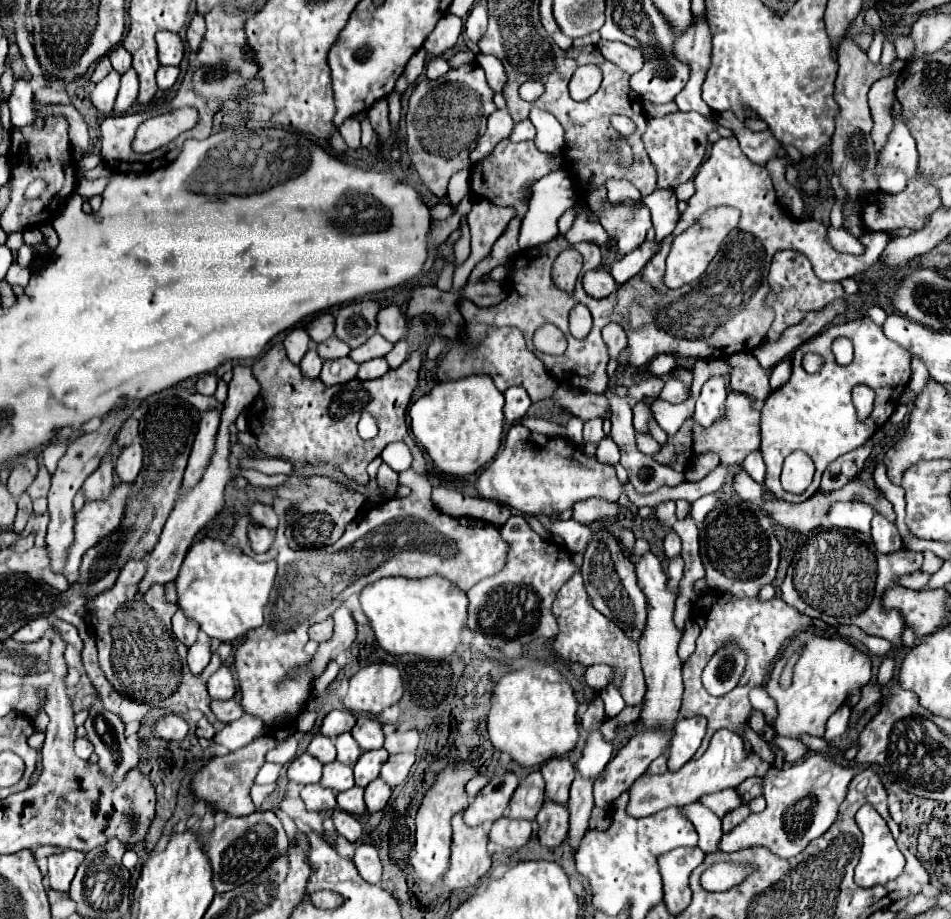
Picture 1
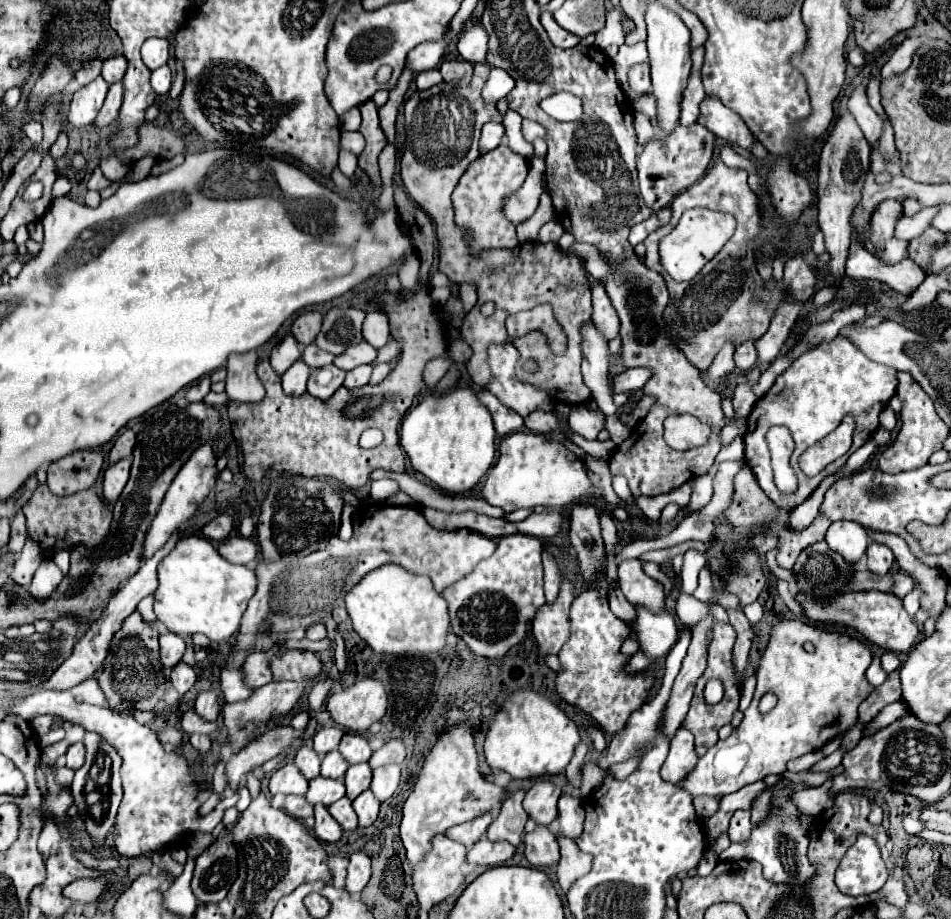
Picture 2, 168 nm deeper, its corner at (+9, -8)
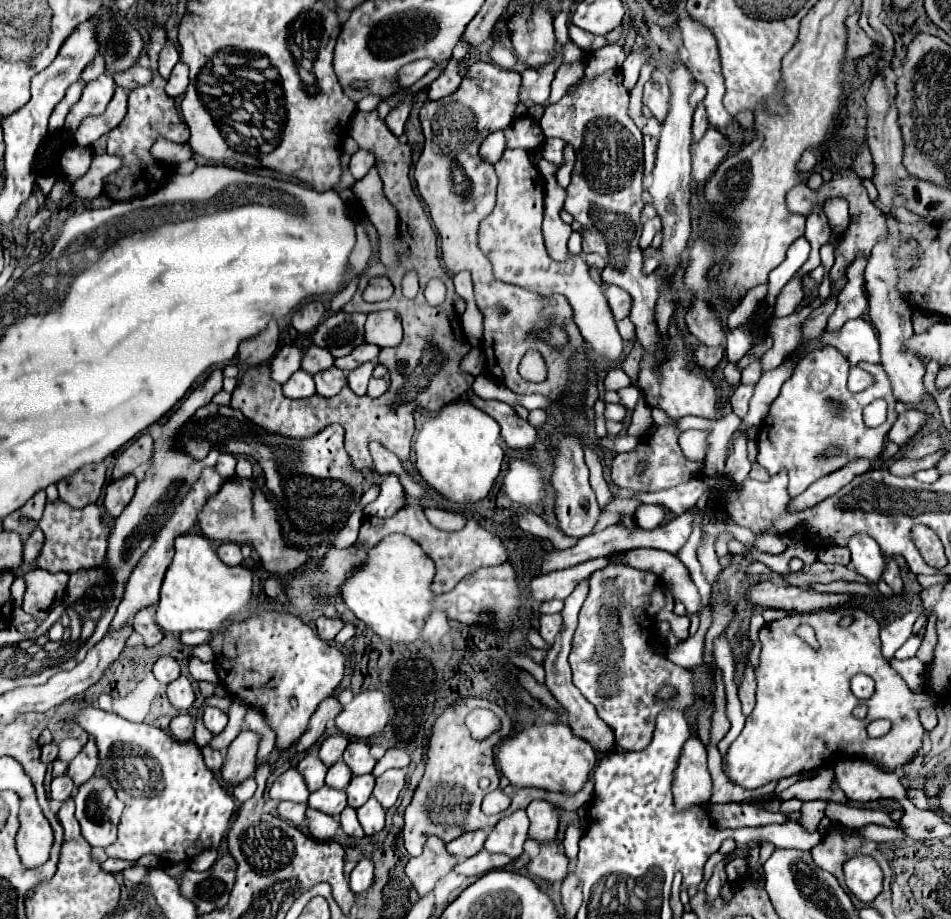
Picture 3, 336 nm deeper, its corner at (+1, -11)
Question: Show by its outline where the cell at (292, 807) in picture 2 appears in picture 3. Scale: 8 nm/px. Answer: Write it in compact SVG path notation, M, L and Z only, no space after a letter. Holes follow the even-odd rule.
M281 802L279 804L279 816L287 822L293 822L295 826L305 822L305 812L307 812L307 804L295 804L295 802Z

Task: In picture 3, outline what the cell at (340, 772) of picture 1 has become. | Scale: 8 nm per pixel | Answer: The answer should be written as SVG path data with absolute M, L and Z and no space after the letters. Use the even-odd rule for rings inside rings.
M323 786L309 796L309 806L315 810L323 810L329 816L339 816L341 810L347 806L345 790L335 790L329 786Z

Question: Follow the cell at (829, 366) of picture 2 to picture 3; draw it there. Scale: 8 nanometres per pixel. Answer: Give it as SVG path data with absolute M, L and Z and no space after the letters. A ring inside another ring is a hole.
M823 346L809 352L795 366L793 376L783 384L781 394L775 398L769 414L763 418L757 434L757 462L769 472L769 476L775 476L781 468L789 470L787 492L791 498L799 496L815 480L847 466L849 462L857 458L875 460L883 452L887 432L897 418L897 398L893 396L889 376L887 372L883 372L881 364L859 362L859 366L869 370L869 374L873 376L873 384L867 390L853 394L847 390L849 360L837 348ZM879 398L887 402L887 420L877 428L867 428L861 416L863 408ZM829 446L839 446L843 450L841 456L819 458L819 454L825 452Z

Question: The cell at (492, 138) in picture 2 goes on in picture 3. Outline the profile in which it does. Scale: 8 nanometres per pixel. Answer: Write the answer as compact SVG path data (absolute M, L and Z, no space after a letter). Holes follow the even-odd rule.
M501 130L491 132L491 134L483 140L483 144L481 144L481 148L479 148L479 154L481 154L483 160L487 160L489 164L495 164L495 162L501 158L501 154L503 154L505 144L507 144L507 140L505 140L505 134L503 134Z

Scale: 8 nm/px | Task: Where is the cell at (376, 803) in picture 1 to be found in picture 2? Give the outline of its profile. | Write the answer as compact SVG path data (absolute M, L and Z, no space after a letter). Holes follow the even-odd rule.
M363 791L353 801L353 809L359 817L359 827L369 827L379 815L379 801L375 799L375 795L371 791Z

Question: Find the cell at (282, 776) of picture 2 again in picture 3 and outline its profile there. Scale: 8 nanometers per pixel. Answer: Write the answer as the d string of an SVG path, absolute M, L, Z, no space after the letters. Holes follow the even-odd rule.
M291 768L283 772L271 786L269 796L275 800L291 800L291 802L307 802L309 790L305 784L305 778L299 774L297 768Z

